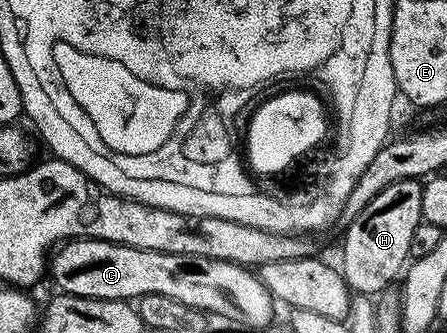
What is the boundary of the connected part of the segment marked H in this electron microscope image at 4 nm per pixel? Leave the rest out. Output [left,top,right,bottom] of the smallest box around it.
[342,177,423,295]

